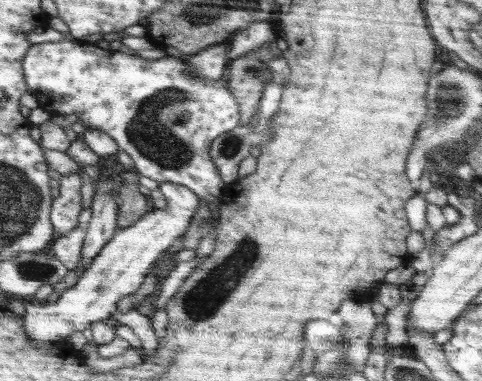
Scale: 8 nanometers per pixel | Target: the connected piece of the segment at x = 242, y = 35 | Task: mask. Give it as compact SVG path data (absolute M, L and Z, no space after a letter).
M262 20L253 22L244 30L238 30L229 39L229 60L233 61L240 56L246 56L252 50L258 50L260 46L275 41L277 37L276 28L272 23Z

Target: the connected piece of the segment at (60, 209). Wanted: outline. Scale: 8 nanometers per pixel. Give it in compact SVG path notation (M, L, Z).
M80 173L61 175L58 178L56 200L52 205L52 222L55 223L57 233L62 235L78 226L78 214L82 212L82 176Z

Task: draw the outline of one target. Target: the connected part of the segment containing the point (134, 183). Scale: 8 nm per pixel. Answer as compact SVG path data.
M123 170L120 172L122 188L119 189L121 202L118 204L118 229L128 228L146 213L149 198L140 193L140 174L134 171Z

